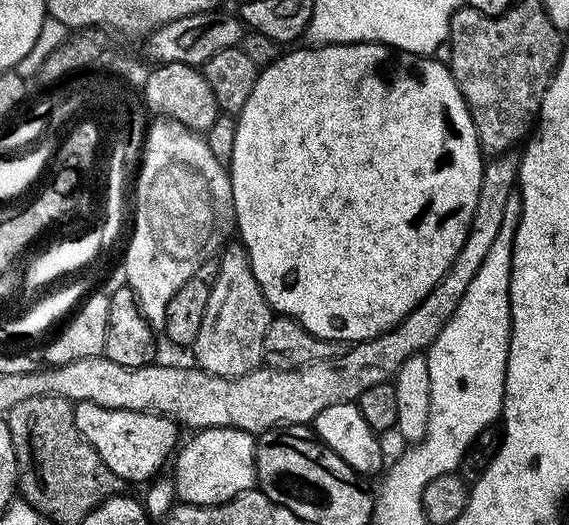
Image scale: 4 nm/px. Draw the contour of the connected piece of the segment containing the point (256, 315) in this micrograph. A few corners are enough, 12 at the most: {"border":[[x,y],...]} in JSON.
{"border":[[243,245],[218,255],[195,365],[261,369],[269,306]]}

